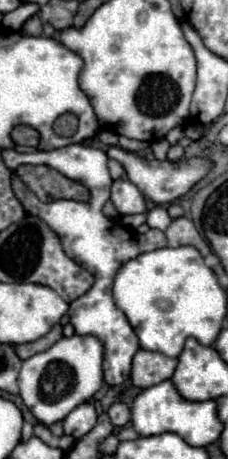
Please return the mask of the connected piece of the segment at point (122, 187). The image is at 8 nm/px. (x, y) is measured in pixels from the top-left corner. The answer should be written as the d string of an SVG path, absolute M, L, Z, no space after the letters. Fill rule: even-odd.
M116 179L112 183L112 197L110 197L110 201L114 203L114 207L116 207L116 211L120 215L146 213L146 199L144 199L144 195L128 179Z

